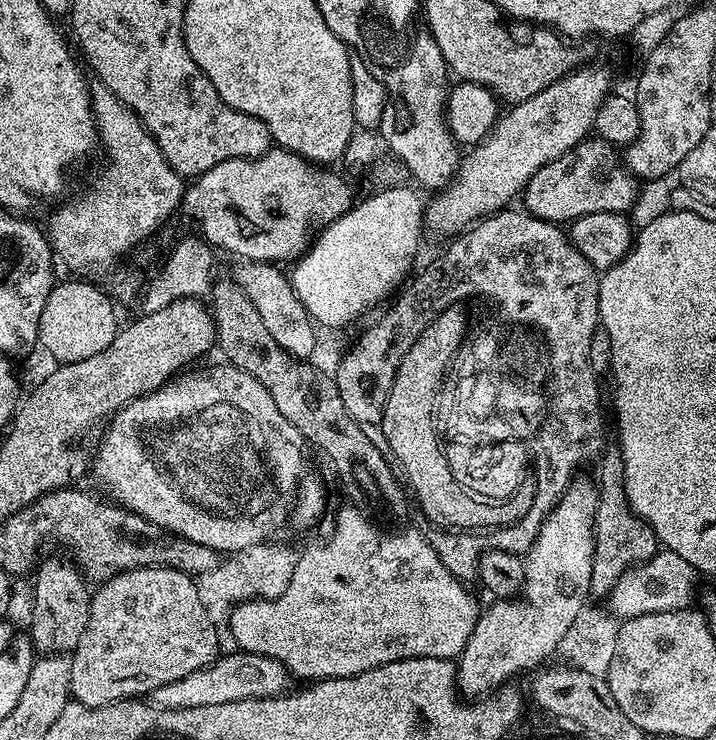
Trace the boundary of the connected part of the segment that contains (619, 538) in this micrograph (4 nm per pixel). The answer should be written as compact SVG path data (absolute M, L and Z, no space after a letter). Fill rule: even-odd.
M605 447L598 460L599 466L598 506L594 510L594 570L590 570L590 593L593 597L604 598L614 590L624 572L656 556L658 541L651 526L636 515L630 506L619 447Z

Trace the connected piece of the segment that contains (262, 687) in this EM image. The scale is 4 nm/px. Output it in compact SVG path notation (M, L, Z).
M232 650L229 656L221 655L204 668L178 678L178 682L166 682L150 693L151 703L158 708L190 710L190 706L222 706L222 702L242 702L250 698L270 698L289 691L290 673L282 662L269 656Z

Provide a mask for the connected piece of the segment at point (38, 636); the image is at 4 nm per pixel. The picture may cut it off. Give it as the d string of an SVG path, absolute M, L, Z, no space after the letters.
M41 559L34 572L36 597L32 600L30 635L32 647L40 654L75 652L78 642L82 638L82 630L86 630L86 622L90 618L92 592L89 581L79 567L73 566L67 559L65 560Z

